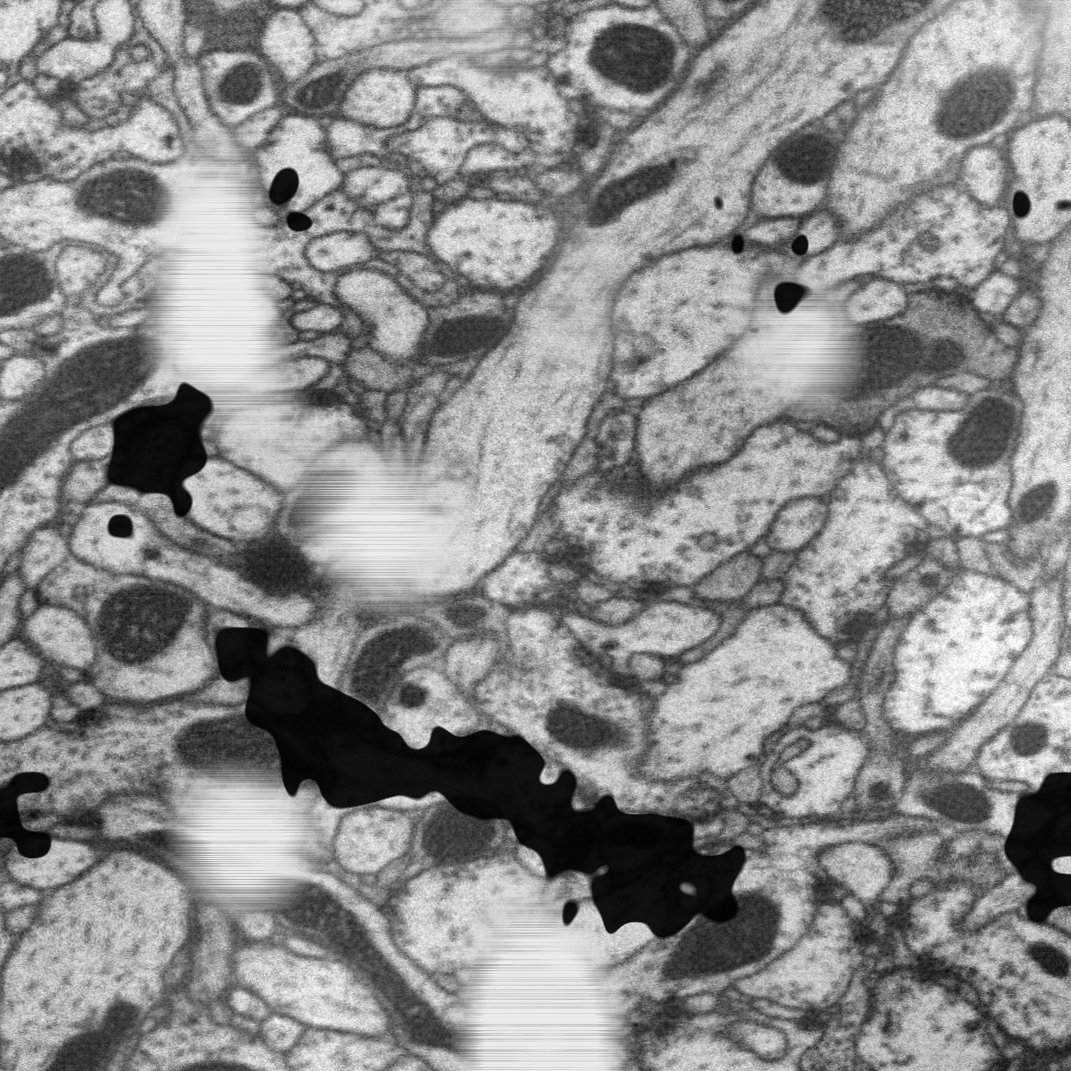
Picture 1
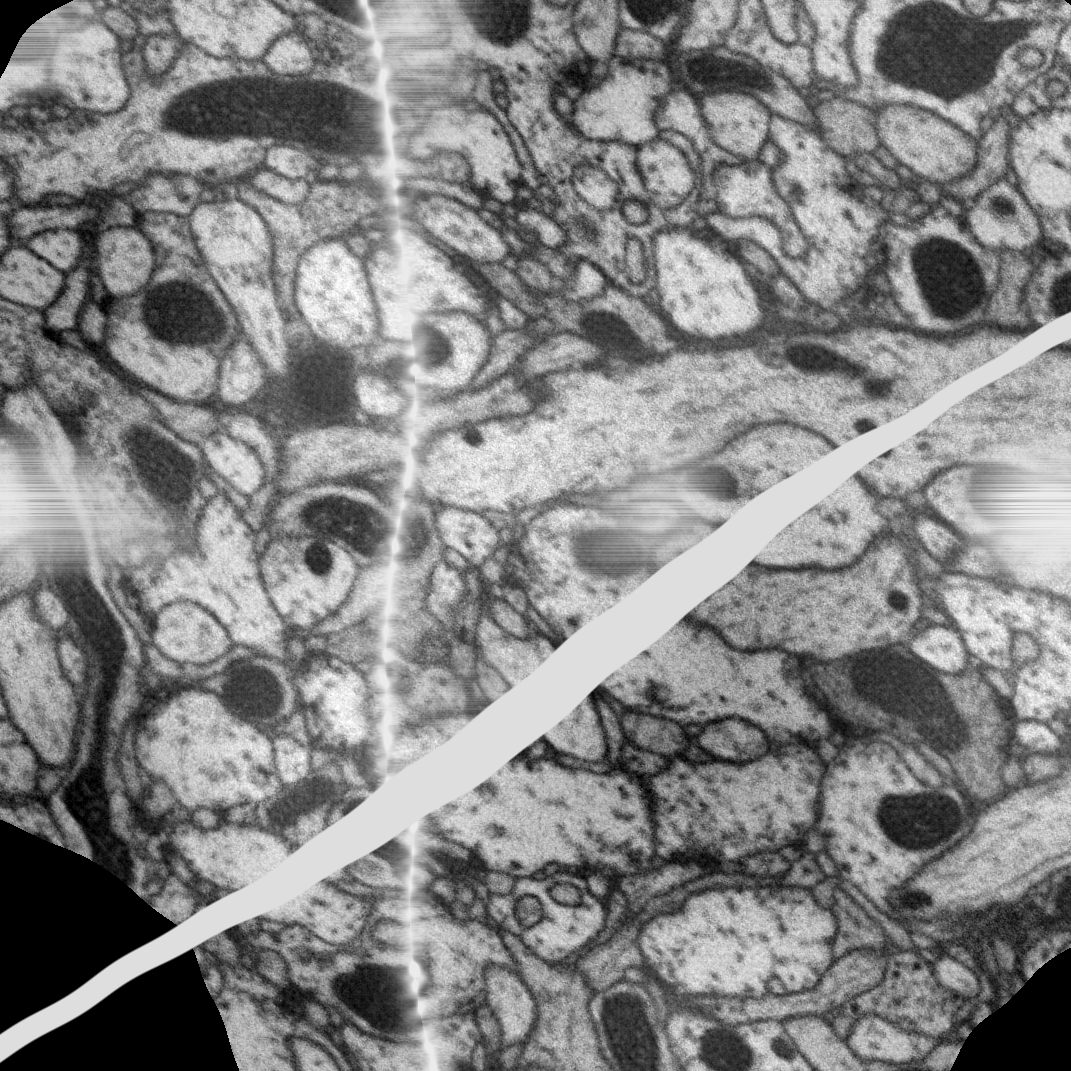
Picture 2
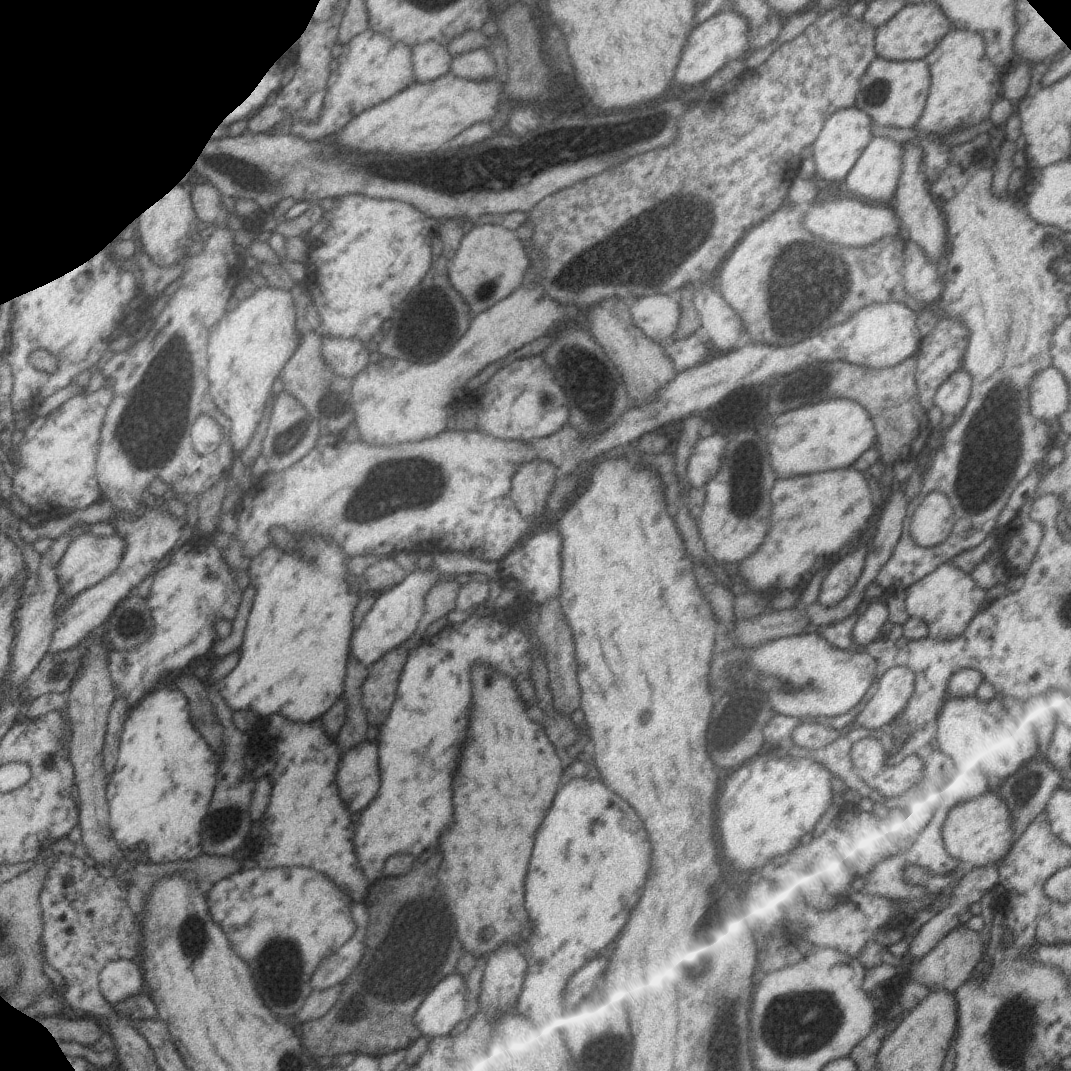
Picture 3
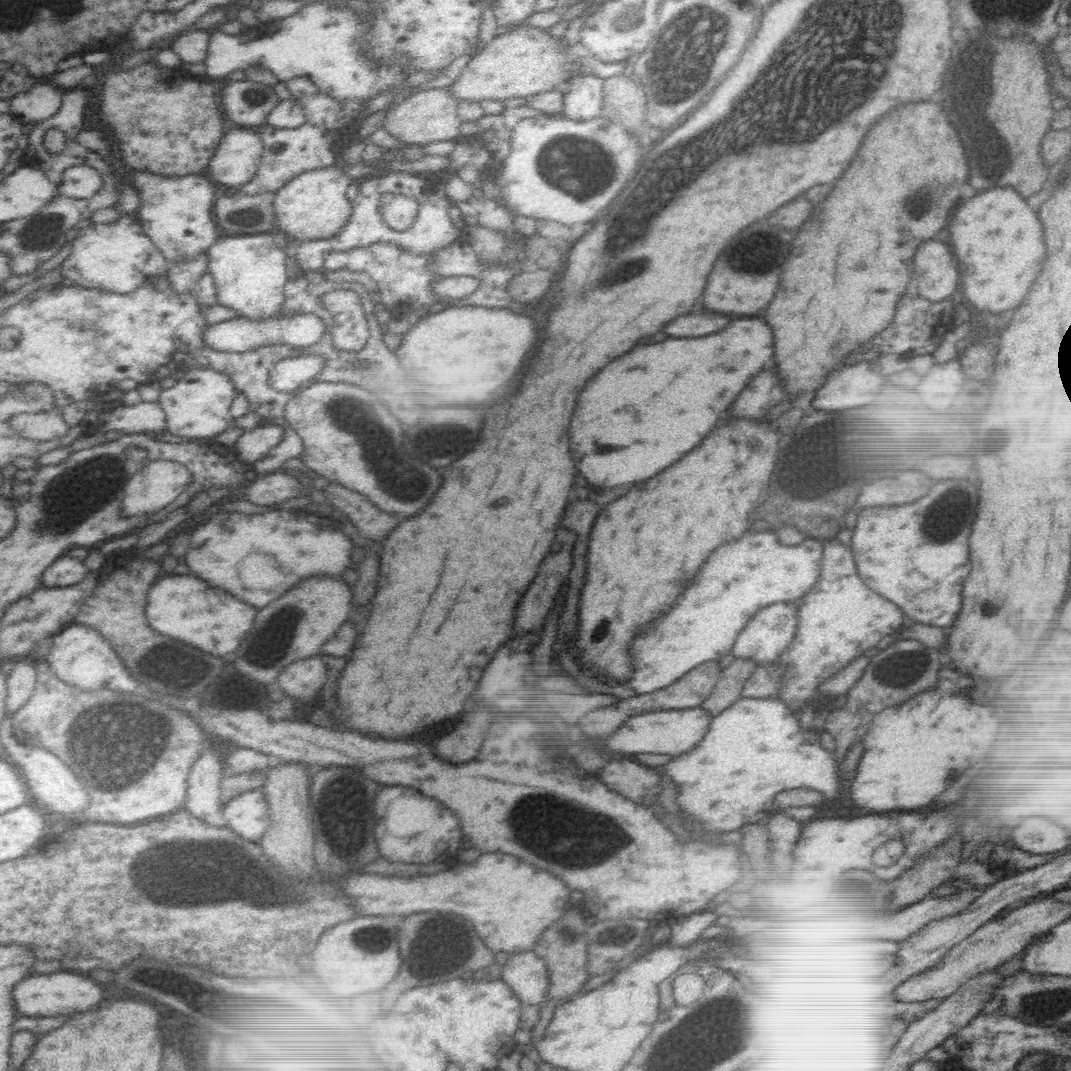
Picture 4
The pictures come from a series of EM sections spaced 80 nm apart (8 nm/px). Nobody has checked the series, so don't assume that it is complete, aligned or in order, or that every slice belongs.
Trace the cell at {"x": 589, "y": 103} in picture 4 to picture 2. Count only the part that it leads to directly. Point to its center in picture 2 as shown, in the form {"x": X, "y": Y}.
{"x": 1001, "y": 217}

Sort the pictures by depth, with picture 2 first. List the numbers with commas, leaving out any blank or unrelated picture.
2, 1, 3, 4

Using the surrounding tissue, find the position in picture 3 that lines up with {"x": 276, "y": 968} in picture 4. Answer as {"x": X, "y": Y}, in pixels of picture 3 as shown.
{"x": 542, "y": 207}

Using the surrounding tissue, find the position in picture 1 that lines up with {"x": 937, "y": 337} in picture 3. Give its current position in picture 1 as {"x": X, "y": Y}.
{"x": 74, "y": 497}

